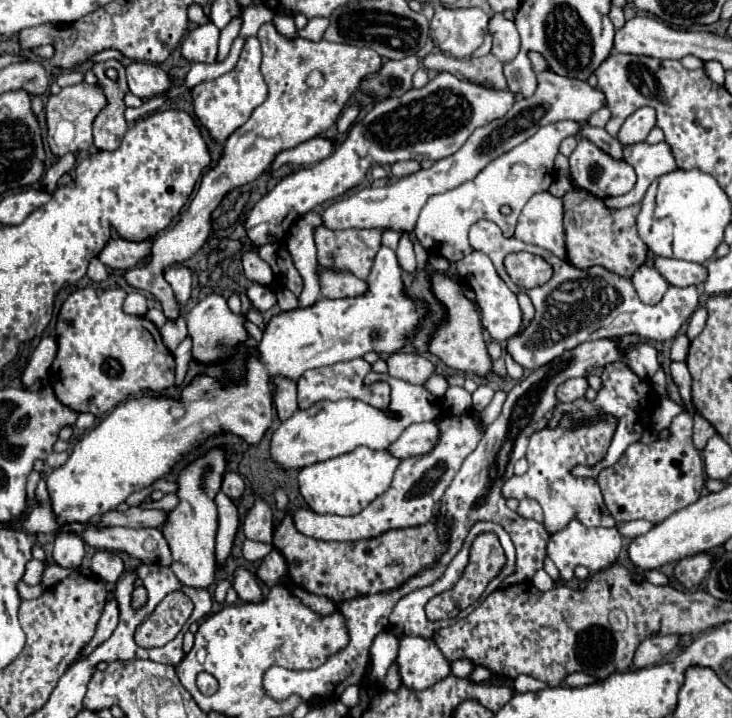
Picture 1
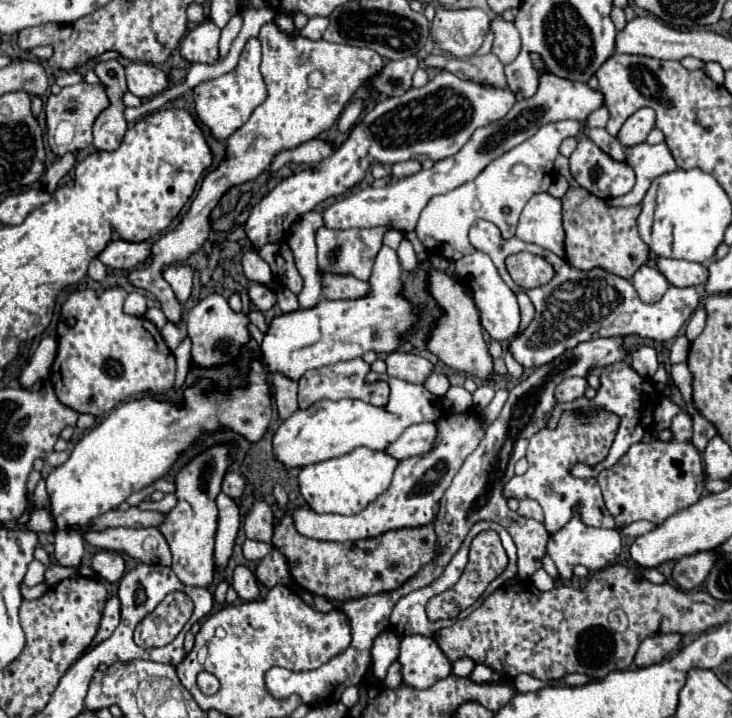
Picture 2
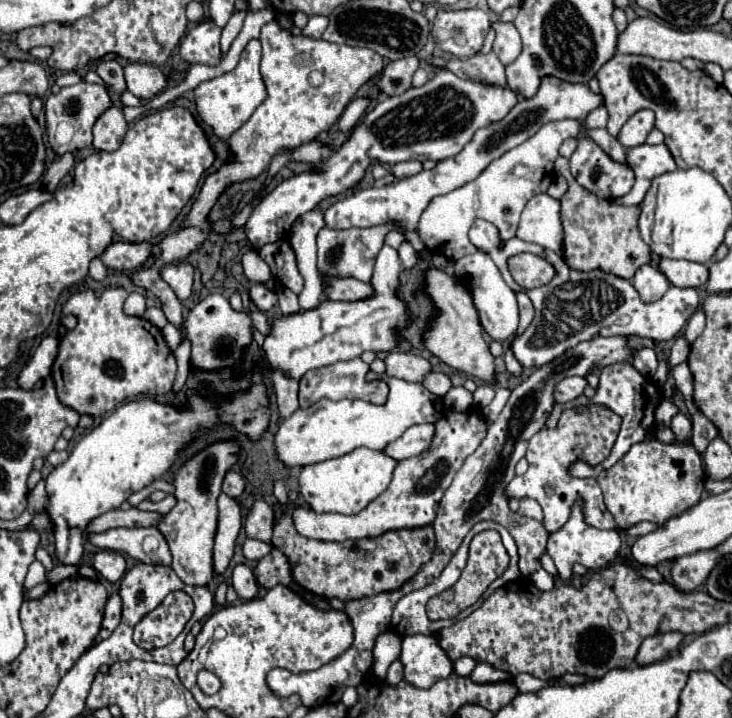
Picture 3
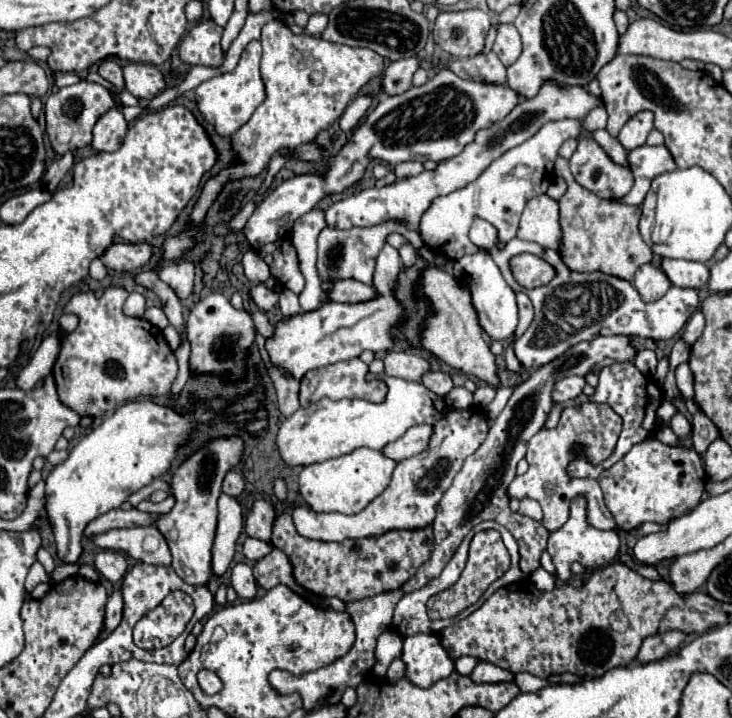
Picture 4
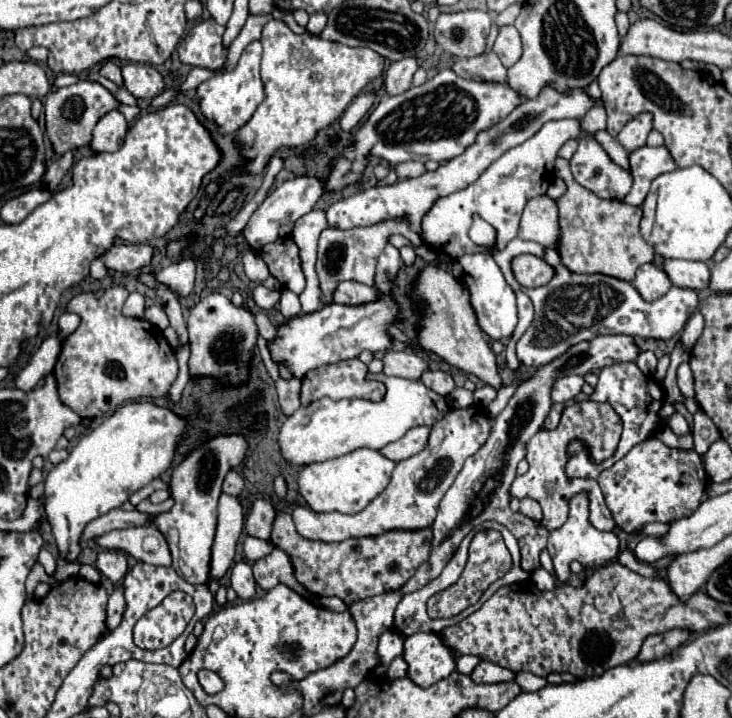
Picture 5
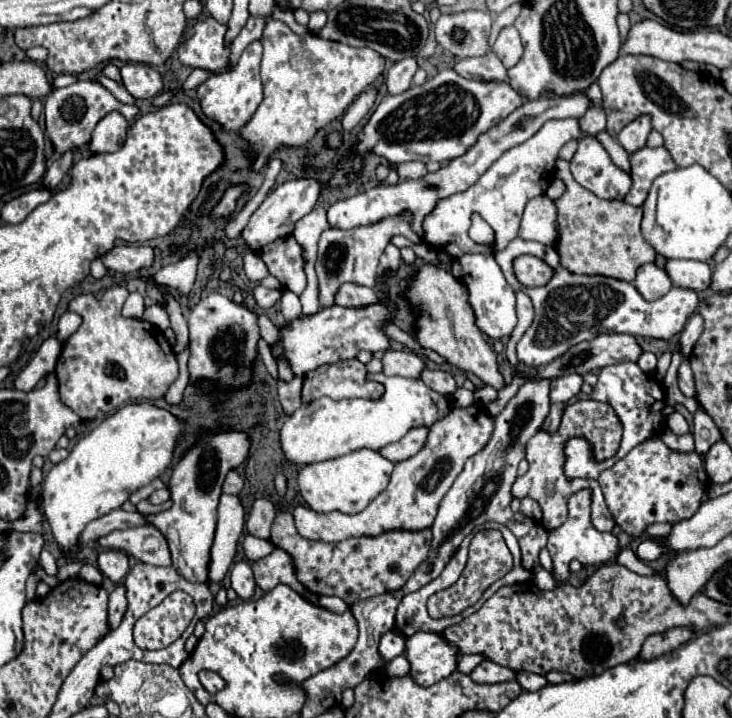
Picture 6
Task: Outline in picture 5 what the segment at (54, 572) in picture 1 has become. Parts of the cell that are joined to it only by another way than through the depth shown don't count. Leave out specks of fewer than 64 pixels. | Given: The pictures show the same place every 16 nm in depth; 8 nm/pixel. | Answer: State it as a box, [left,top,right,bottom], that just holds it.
[54,562,82,582]

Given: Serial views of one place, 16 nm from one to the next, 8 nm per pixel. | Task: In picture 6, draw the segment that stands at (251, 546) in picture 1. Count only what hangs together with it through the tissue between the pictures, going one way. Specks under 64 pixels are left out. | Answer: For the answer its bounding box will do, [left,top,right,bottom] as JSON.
[242,534,274,562]

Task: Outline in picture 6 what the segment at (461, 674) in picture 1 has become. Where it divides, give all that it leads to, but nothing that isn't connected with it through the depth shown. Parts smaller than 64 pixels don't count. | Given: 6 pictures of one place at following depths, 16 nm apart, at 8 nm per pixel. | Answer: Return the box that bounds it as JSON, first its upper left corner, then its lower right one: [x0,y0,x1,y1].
[458,654,486,674]

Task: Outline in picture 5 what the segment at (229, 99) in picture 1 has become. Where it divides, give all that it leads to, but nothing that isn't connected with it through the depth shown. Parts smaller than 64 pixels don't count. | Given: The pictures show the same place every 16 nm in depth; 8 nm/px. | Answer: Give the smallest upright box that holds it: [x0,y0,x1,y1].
[196,42,264,132]

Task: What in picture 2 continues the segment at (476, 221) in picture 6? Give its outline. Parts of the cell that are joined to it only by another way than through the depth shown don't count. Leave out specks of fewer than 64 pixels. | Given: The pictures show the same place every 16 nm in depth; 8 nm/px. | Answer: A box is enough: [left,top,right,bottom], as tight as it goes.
[470,220,700,368]

